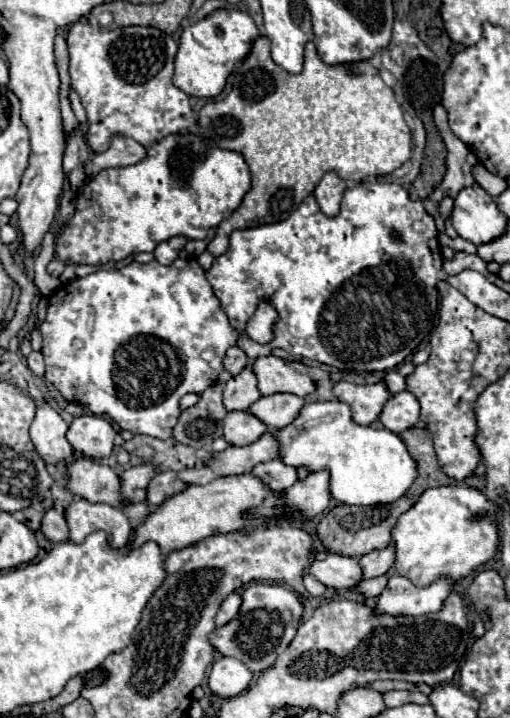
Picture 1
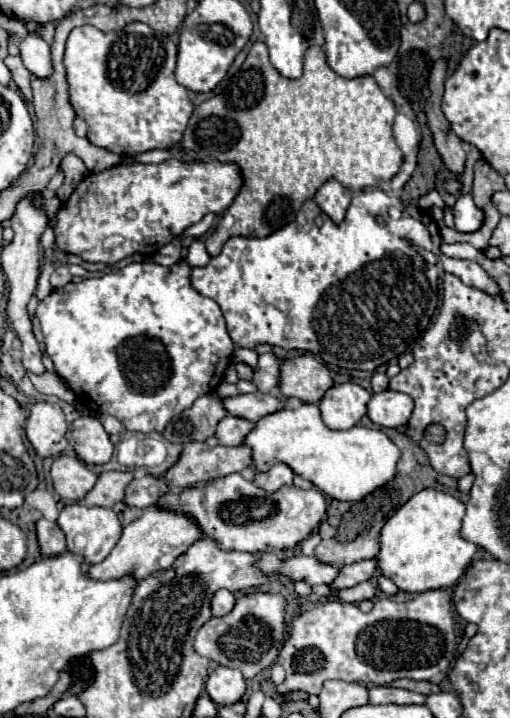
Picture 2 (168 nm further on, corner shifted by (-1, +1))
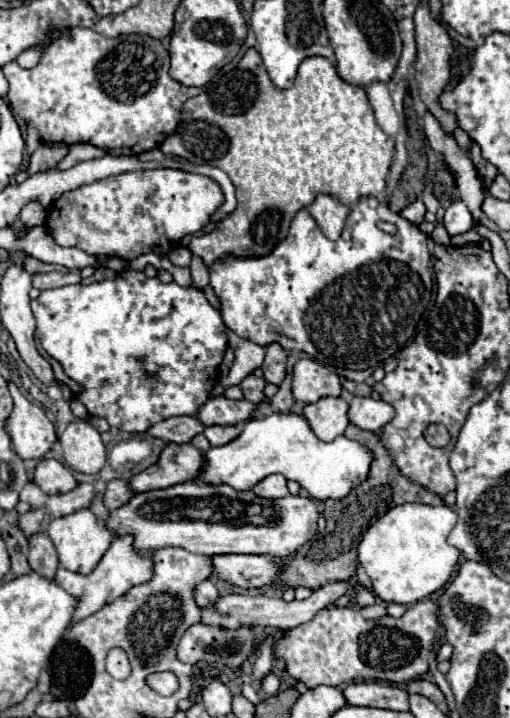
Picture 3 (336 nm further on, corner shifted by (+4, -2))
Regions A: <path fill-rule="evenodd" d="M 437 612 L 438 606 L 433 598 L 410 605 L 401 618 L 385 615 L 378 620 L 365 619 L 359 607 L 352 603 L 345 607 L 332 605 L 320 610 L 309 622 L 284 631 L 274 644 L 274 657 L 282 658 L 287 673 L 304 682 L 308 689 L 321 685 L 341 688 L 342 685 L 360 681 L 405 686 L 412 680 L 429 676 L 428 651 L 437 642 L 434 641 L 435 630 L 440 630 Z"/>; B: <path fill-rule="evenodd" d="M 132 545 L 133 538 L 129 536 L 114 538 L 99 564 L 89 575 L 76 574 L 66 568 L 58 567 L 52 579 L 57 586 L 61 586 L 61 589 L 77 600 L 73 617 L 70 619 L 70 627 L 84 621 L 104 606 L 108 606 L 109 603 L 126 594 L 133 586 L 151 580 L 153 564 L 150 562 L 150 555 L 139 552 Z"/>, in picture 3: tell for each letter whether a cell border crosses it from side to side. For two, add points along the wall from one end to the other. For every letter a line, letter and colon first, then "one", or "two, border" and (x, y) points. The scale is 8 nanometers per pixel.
A: one
B: one

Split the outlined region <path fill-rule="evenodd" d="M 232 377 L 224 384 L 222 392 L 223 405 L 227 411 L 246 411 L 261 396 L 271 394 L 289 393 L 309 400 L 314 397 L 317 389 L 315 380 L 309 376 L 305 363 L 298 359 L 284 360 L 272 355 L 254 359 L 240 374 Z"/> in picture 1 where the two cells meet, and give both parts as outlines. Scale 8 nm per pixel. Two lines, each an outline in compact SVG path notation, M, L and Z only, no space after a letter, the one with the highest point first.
M267 355L254 359L252 366L262 396L289 393L309 400L315 395L315 380L301 360Z
M252 362L240 374L232 377L224 384L223 405L227 411L246 411L262 396L259 392L257 377L254 376Z

